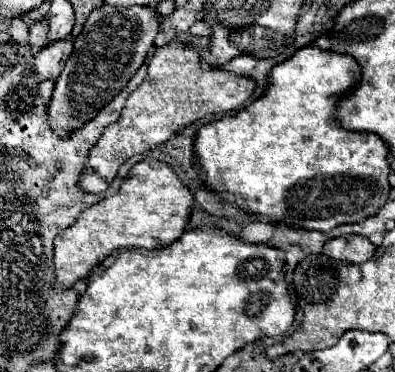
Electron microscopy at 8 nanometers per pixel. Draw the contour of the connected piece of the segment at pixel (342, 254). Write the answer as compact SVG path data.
M350 234L350 236L340 236L334 240L328 240L324 244L324 254L334 258L334 260L342 260L348 264L362 264L366 260L372 258L376 246L360 234Z

